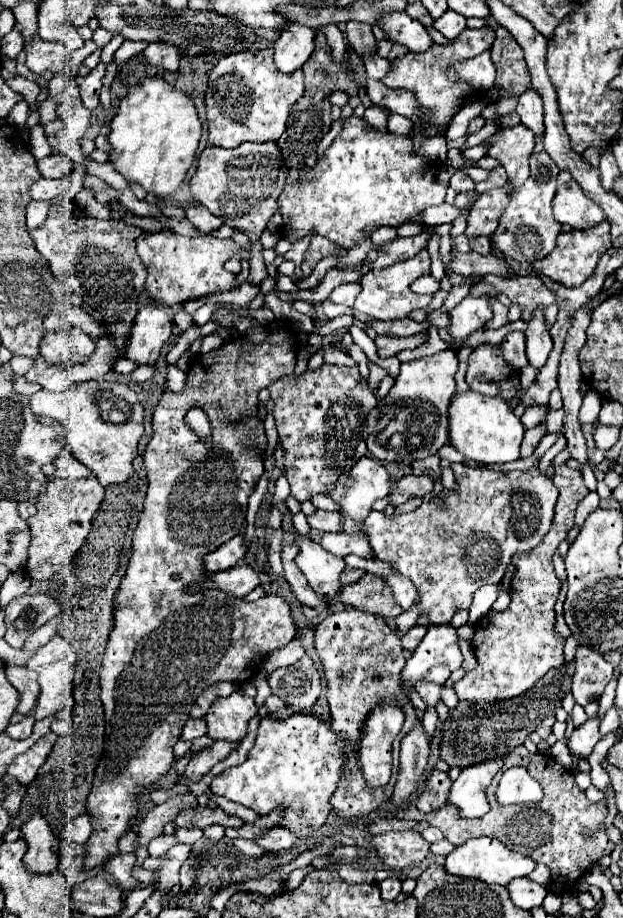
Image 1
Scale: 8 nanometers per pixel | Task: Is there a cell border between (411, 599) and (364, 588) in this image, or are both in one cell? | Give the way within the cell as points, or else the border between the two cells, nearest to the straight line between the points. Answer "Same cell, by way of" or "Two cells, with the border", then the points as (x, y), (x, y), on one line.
Two cells, with the border (384, 578), (384, 580), (387, 580), (387, 583), (389, 583), (391, 589), (393, 590), (395, 601), (397, 601), (397, 603), (404, 610)

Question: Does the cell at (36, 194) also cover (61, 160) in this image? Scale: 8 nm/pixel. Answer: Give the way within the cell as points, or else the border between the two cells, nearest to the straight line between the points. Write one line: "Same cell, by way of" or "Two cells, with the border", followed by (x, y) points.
Two cells, with the border (41, 178), (53, 180), (60, 179), (65, 175), (69, 176)

